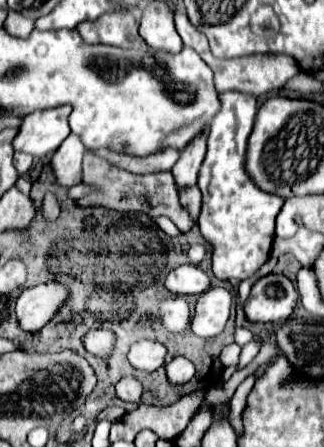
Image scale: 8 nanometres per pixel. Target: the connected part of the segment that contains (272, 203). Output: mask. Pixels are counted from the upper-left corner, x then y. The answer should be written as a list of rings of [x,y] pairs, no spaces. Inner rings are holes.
[[[235,91],[219,93],[221,109],[211,121],[207,139],[207,155],[199,171],[199,189],[203,193],[203,207],[199,215],[201,235],[213,245],[213,273],[217,279],[243,281],[261,267],[271,253],[275,217],[285,199],[259,189],[247,173],[247,143],[251,129],[245,129],[245,117],[239,115],[239,99]]]

